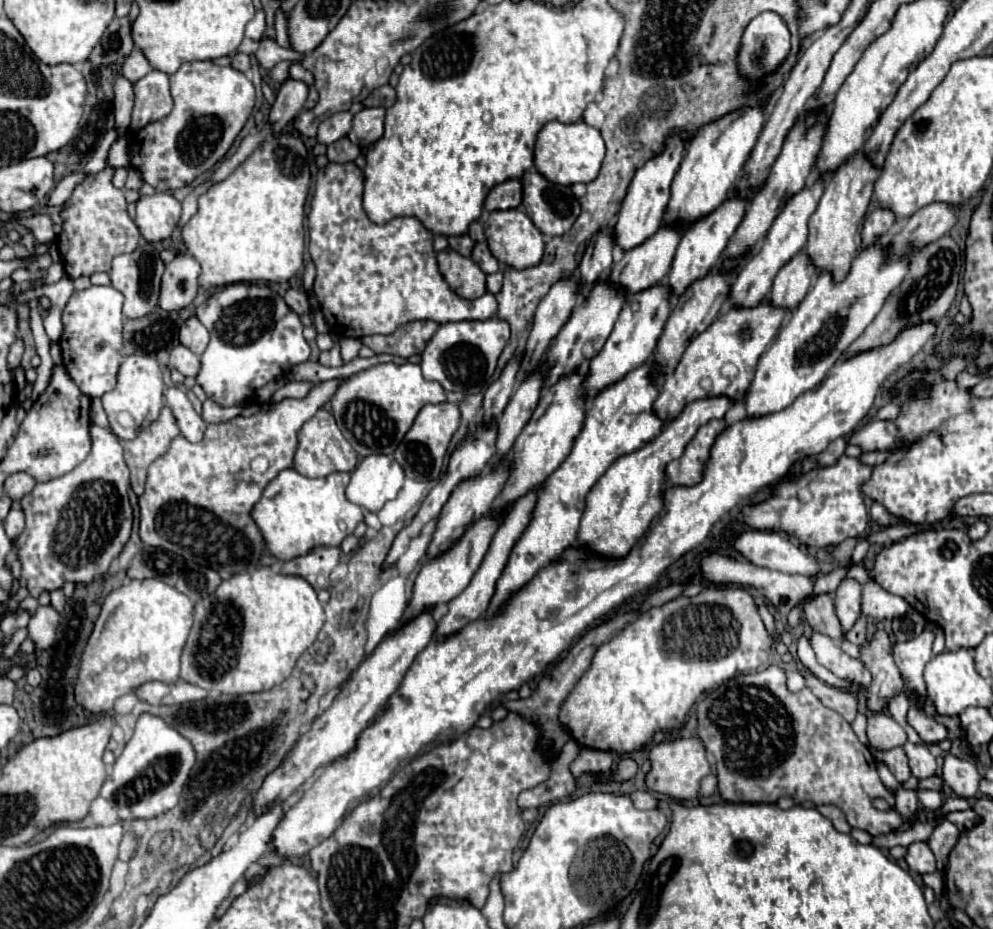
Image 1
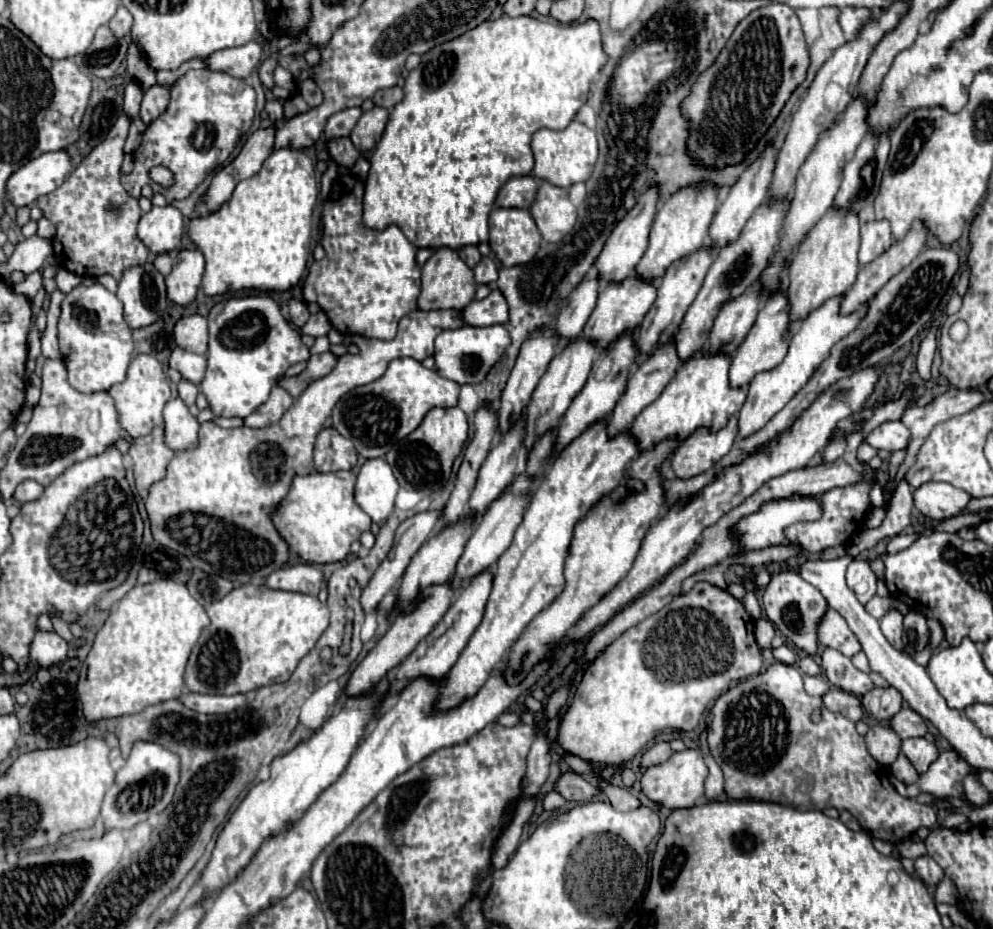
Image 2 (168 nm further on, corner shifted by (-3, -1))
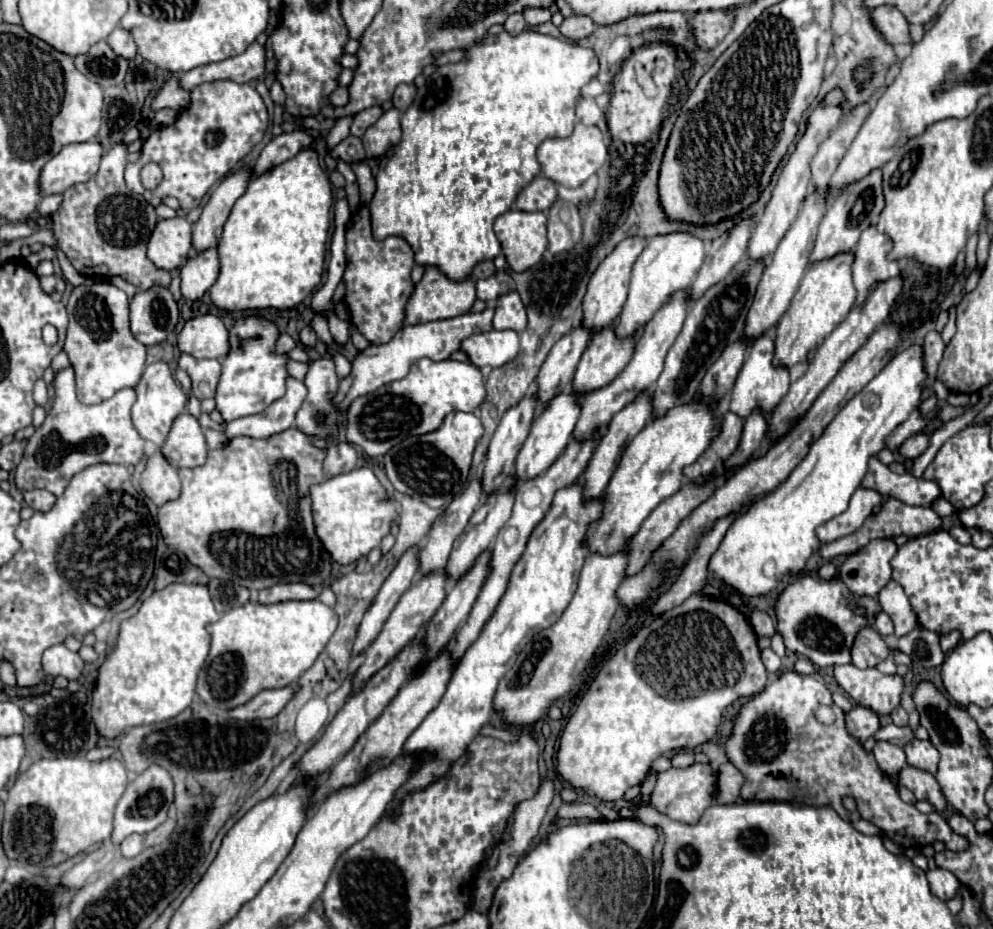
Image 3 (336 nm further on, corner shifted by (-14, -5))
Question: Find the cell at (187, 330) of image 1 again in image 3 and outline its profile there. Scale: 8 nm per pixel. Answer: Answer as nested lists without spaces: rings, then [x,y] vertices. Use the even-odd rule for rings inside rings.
[[[200,315],[178,333],[178,349],[196,359],[222,359],[230,351],[228,329],[216,315]]]

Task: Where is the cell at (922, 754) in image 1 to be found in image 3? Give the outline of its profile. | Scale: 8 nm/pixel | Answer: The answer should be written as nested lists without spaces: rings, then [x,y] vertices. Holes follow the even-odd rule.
[[[912,739],[908,745],[904,745],[904,753],[906,753],[906,763],[910,767],[916,767],[916,769],[922,769],[928,773],[936,773],[940,753],[936,751],[936,747],[930,741]]]

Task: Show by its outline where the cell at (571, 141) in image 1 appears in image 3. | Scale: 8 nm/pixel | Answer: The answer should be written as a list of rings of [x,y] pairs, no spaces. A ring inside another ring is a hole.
[[[576,123],[574,133],[566,139],[546,139],[538,147],[538,161],[542,165],[542,173],[558,185],[564,187],[580,187],[590,175],[594,175],[600,165],[606,161],[608,149],[602,141],[602,133],[598,127],[588,127],[584,123]]]

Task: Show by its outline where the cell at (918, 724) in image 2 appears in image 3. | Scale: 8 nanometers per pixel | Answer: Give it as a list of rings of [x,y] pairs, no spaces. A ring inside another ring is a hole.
[[[886,725],[886,727],[882,727],[874,735],[876,741],[882,741],[884,739],[884,741],[894,743],[898,747],[904,747],[908,741],[912,741],[912,737],[914,737],[914,733],[912,733],[910,727],[896,727],[896,725]]]

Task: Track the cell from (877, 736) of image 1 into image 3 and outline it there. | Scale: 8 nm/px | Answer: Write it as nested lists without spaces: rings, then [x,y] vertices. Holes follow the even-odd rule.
[[[878,741],[874,747],[874,759],[878,763],[878,767],[886,773],[886,775],[896,775],[904,765],[906,765],[906,757],[902,747],[892,745],[888,741]]]

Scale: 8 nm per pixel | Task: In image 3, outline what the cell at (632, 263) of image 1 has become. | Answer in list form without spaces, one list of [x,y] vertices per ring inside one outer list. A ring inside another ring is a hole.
[[[602,329],[602,331],[598,331],[592,337],[592,341],[588,343],[588,347],[584,349],[584,353],[582,353],[580,365],[578,365],[576,375],[572,379],[572,393],[576,393],[578,397],[584,397],[590,391],[598,391],[602,387],[610,385],[616,379],[616,375],[628,365],[628,361],[632,357],[634,341],[636,341],[636,335],[622,339],[622,337],[616,337],[614,329]]]

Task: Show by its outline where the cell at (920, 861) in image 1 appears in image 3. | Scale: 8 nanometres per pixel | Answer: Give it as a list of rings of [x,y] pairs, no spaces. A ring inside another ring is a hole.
[[[934,869],[928,871],[928,883],[930,883],[930,891],[940,899],[940,901],[948,901],[952,897],[956,897],[960,881],[946,869]]]

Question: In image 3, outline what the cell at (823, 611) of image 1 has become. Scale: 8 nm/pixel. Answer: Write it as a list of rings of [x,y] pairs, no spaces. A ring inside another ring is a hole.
[[[868,627],[862,629],[856,635],[854,647],[852,647],[852,663],[860,669],[868,669],[868,667],[876,667],[880,661],[884,661],[888,657],[888,645],[882,639],[880,633],[876,633],[876,629]]]

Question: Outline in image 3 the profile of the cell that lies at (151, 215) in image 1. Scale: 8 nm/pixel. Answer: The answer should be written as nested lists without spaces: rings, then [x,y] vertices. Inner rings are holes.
[[[184,217],[164,219],[152,231],[146,257],[164,271],[182,267],[192,247],[192,225]]]

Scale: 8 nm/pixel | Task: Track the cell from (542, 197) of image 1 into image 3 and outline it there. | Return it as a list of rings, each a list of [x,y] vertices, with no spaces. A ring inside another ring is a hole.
[[[556,199],[548,211],[548,251],[552,255],[570,251],[582,239],[582,221],[578,207]]]

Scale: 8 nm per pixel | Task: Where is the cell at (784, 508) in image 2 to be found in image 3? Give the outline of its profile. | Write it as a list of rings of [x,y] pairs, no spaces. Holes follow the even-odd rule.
[[[910,345],[894,355],[828,423],[790,477],[734,519],[720,547],[710,557],[708,571],[744,599],[770,593],[786,573],[800,573],[810,555],[820,547],[816,529],[848,507],[852,493],[866,475],[870,457],[876,457],[886,447],[890,433],[920,405],[926,377],[924,349],[920,345]]]

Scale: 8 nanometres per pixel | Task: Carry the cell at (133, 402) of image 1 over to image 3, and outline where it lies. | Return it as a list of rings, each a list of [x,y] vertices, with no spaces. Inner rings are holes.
[[[164,361],[150,363],[140,383],[136,385],[136,403],[132,405],[132,425],[146,441],[162,445],[168,437],[168,429],[172,427],[172,421],[184,411],[186,399],[188,397],[182,393],[180,385],[174,381],[170,367]]]

